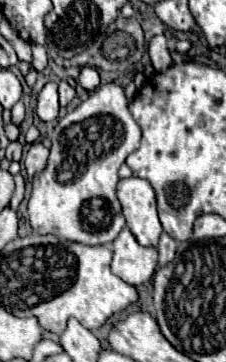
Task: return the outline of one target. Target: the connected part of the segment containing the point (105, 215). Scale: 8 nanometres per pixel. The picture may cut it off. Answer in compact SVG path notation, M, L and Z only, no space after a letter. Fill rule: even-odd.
M118 84L98 86L78 108L60 118L48 134L52 148L46 168L32 184L28 202L30 226L38 234L54 234L60 240L86 246L110 244L126 226L116 198L118 168L138 148L140 136L142 132L130 116L124 90ZM84 138L96 138L96 158L90 158L90 146Z

